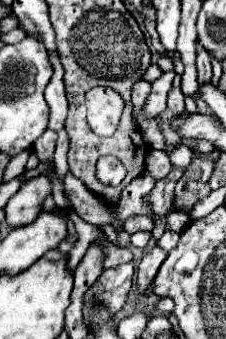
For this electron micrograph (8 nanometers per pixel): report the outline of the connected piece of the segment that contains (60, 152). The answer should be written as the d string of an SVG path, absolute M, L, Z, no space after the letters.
M65 129L59 131L54 151L54 171L61 185L63 185L63 177L69 172L67 153L69 150L69 138Z

